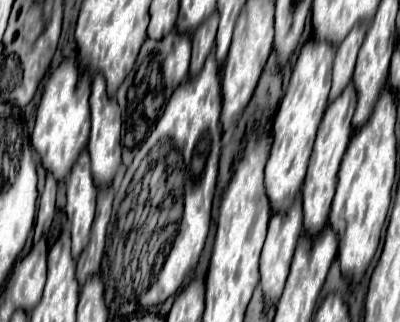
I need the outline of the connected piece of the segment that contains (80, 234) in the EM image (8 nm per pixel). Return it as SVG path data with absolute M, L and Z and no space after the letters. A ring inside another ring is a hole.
M83 150L69 180L67 180L67 218L71 222L73 238L73 258L77 260L81 252L89 246L91 226L97 206L97 188L91 176L89 152Z

